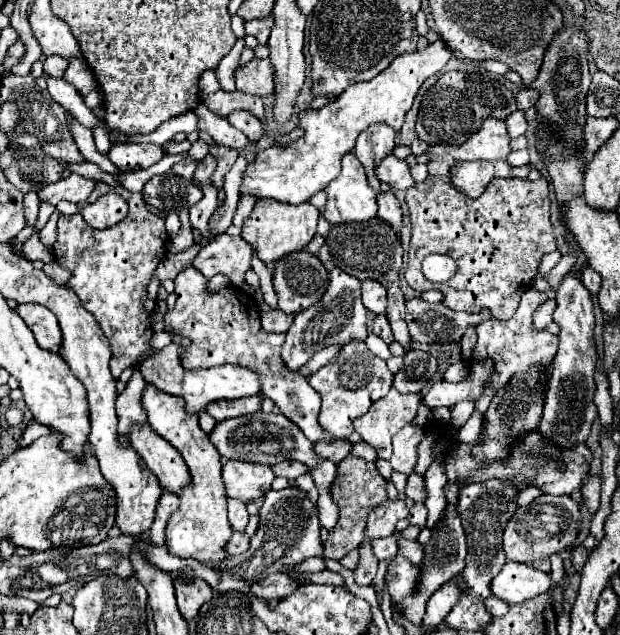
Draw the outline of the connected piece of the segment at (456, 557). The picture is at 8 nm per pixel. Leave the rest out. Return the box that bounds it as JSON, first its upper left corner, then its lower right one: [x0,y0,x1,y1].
[396,482,466,610]

